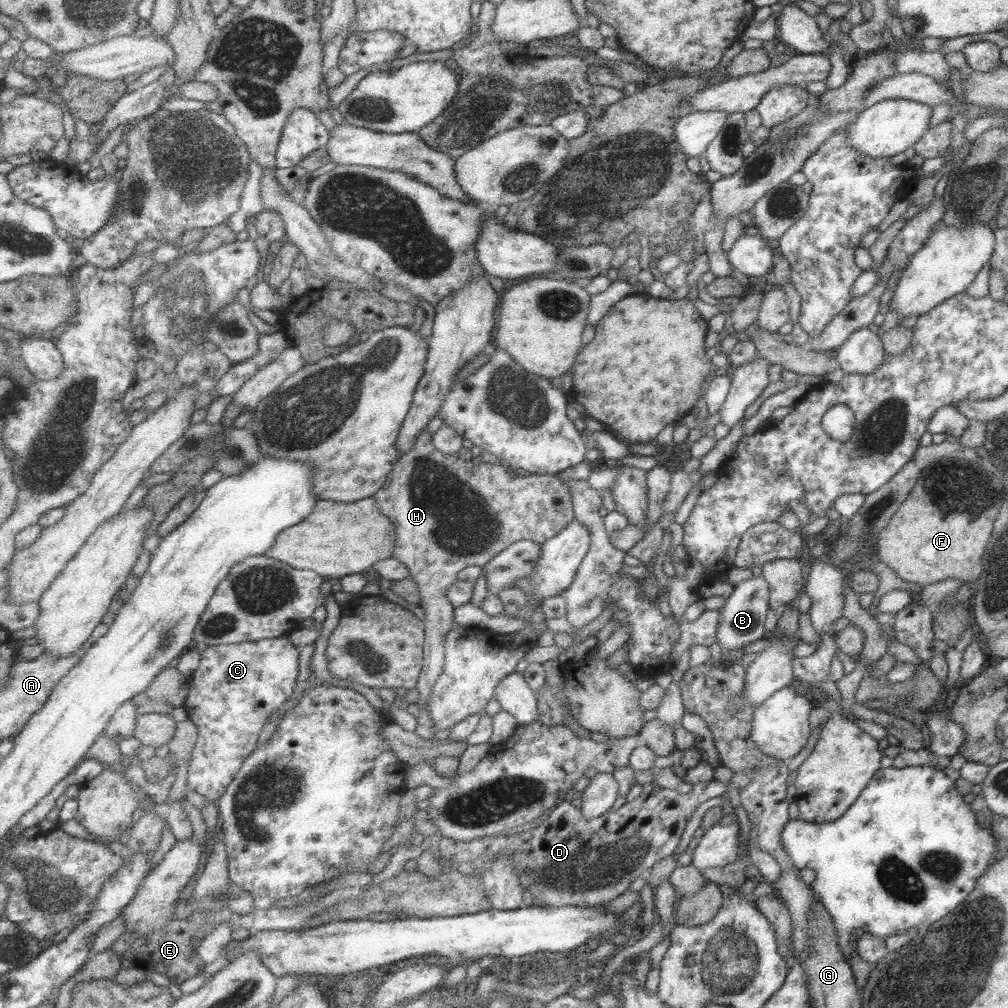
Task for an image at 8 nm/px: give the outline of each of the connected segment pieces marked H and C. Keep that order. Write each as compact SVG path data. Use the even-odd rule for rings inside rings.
M425 427L425 430L421 431L421 435L417 437L417 443L413 445L413 450L405 453L401 456L400 459L396 462L396 466L393 467L389 478L385 480L384 488L381 488L381 491L378 491L374 496L377 500L377 504L380 505L381 510L393 520L393 524L396 525L397 530L397 544L400 546L397 547L396 557L407 565L407 568L410 570L411 576L417 584L419 584L419 590L421 590L421 600L423 600L422 608L425 612L425 624L428 630L426 635L426 642L424 644L424 669L423 674L419 680L417 690L420 692L419 700L417 705L420 709L418 716L418 730L416 734L423 739L433 739L436 731L434 730L434 725L432 722L432 717L430 716L430 709L428 708L428 699L431 697L431 692L441 677L446 663L446 644L447 644L447 635L456 620L456 606L452 604L452 600L448 597L448 590L453 586L453 583L458 579L458 574L468 566L481 566L485 567L488 562L491 562L500 552L503 552L511 544L516 543L520 540L533 540L533 542L539 544L545 544L547 540L553 538L556 534L559 534L564 528L567 528L569 524L576 520L576 512L574 511L574 502L573 494L571 494L571 488L567 484L564 484L563 479L559 475L555 474L532 474L525 476L521 474L521 471L512 469L503 463L502 461L496 463L483 463L481 460L476 458L471 458L471 460L461 460L458 454L449 456L448 453L441 452L437 450L434 442L434 434L429 432L429 428Z
M287 634L277 638L268 638L260 641L224 644L202 648L202 661L200 667L190 678L190 694L187 703L185 704L188 718L199 728L200 731L199 740L190 763L188 785L191 789L213 802L217 802L217 800L227 792L228 786L233 782L233 779L236 778L236 774L239 774L243 764L253 755L253 752L256 752L258 744L260 743L261 732L264 731L264 727L268 724L271 714L279 711L289 701L289 698L293 696L293 690L295 690L295 686L297 686L297 678L299 678L300 649L301 648L297 645L295 646L295 644L291 644L291 640L289 640Z

